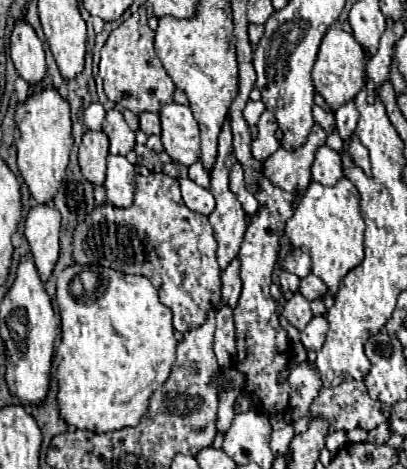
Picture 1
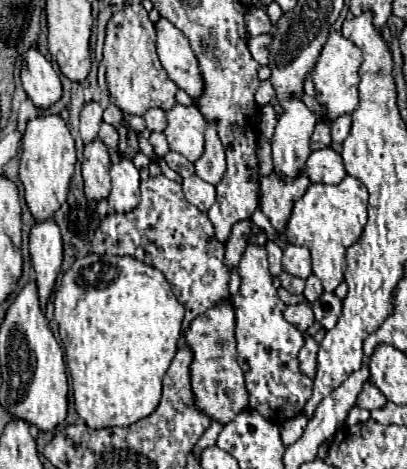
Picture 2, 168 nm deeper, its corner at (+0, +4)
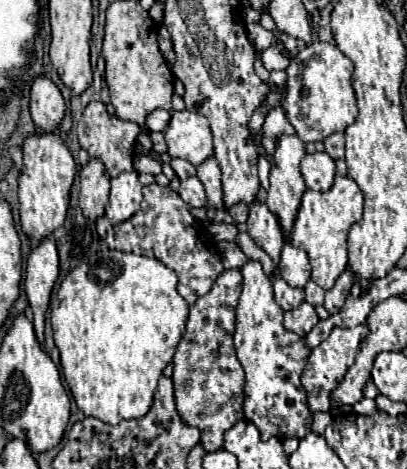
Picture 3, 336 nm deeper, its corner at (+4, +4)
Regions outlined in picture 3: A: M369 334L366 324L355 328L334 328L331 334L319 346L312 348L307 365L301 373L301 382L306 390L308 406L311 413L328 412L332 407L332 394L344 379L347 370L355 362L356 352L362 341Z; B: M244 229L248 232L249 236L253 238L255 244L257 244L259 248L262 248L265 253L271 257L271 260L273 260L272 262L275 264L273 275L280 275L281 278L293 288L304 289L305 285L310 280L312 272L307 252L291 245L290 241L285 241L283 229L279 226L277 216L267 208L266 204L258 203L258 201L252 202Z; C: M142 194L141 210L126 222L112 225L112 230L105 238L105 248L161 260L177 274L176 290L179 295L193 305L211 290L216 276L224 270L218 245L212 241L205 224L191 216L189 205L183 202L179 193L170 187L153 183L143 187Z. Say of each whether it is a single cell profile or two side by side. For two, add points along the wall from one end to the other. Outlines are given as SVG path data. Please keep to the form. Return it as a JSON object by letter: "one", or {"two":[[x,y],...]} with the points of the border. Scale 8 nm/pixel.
{"A":"one","B":{"two":[[286,241],[280,251],[277,265],[278,274]]},"C":"one"}

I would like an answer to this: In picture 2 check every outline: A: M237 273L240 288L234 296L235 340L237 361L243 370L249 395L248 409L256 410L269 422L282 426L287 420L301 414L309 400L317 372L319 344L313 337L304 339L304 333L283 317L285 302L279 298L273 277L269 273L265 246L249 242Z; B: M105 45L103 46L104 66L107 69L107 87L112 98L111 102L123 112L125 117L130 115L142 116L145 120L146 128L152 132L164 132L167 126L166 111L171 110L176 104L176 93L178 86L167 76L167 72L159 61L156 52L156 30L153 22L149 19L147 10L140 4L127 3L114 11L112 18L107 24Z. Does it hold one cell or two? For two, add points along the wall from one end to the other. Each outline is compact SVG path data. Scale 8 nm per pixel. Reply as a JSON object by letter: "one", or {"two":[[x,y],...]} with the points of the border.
{"A":{"two":[[305,339],[297,354],[297,365],[303,374],[312,379]]},"B":{"two":[[165,111],[160,107],[151,107],[142,117]]}}

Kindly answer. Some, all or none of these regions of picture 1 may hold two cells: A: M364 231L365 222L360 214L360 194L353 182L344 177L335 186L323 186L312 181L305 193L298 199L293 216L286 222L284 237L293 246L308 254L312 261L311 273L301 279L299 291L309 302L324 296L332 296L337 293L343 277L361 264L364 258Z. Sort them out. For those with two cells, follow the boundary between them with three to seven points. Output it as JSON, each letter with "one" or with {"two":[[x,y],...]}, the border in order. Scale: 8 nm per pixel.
{"A":{"two":[[311,273],[324,284],[326,295]]}}

